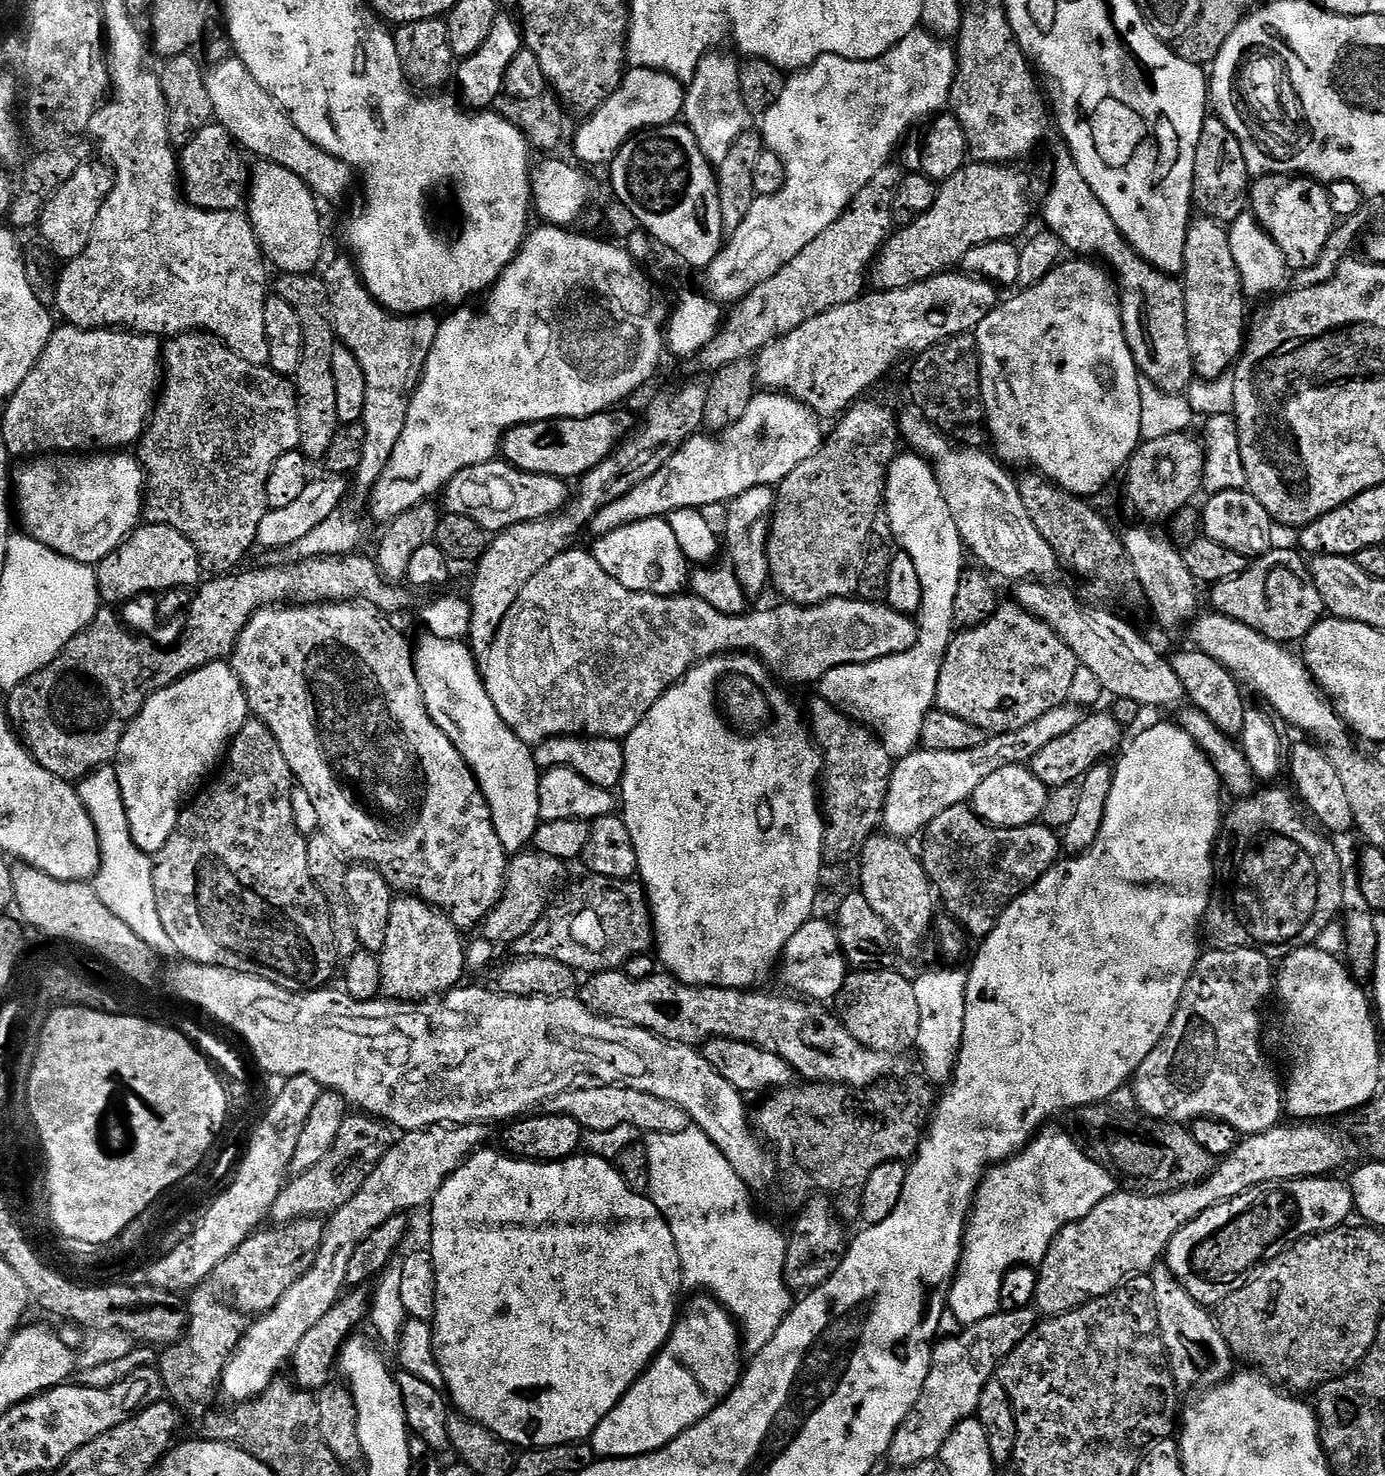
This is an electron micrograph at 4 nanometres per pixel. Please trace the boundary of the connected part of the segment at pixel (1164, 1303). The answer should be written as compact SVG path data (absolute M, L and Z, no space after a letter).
M1166 1266L1153 1268L1150 1275L1158 1306L1160 1336L1164 1339L1164 1351L1168 1354L1168 1365L1172 1368L1177 1389L1181 1393L1188 1392L1199 1380L1204 1386L1224 1383L1233 1375L1234 1357L1226 1338L1222 1338L1215 1315L1205 1305L1190 1298Z

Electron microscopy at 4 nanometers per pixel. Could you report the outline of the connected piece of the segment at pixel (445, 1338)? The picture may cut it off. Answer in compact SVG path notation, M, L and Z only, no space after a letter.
M497 1150L497 1152L484 1151L473 1152L458 1170L454 1170L454 1174L450 1174L450 1178L446 1178L442 1190L438 1190L438 1194L432 1199L430 1205L430 1211L432 1211L432 1245L430 1245L430 1251L434 1262L434 1274L436 1275L436 1316L430 1323L434 1334L434 1354L440 1367L440 1379L455 1411L459 1415L467 1416L469 1420L486 1426L495 1436L502 1438L506 1443L515 1446L517 1449L545 1448L546 1446L587 1441L593 1430L598 1426L598 1422L602 1422L602 1418L606 1418L606 1414L610 1414L610 1410L614 1410L614 1406L618 1406L618 1402L634 1386L636 1379L648 1369L648 1365L664 1349L664 1343L667 1342L672 1327L676 1325L678 1319L676 1295L682 1292L682 1281L680 1279L680 1263L678 1262L678 1246L674 1246L674 1234L670 1234L670 1226L666 1222L666 1218L662 1218L658 1206L654 1206L652 1199L647 1195L630 1190L630 1186L626 1186L626 1182L622 1182L622 1174L618 1174L613 1161L589 1154L577 1154L568 1157L566 1160L537 1162L534 1160L518 1160L500 1150Z

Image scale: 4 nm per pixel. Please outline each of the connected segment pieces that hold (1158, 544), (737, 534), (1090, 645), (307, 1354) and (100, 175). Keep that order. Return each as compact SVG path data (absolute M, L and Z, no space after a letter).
M1140 527L1144 528L1132 528L1128 533L1124 532L1122 539L1128 563L1136 576L1143 599L1145 601L1148 599L1152 603L1152 612L1162 627L1180 628L1184 623L1187 625L1198 612L1196 609L1198 585L1190 570L1186 570L1184 553L1179 547L1175 548L1170 541L1155 536L1148 529L1151 527Z
M775 487L748 490L727 505L728 517L722 528L722 544L730 561L732 572L738 578L745 597L756 596L770 584L768 575L768 531L772 525L772 511L776 505Z
M1039 579L1025 580L1015 585L1015 603L1023 611L1038 617L1060 635L1062 642L1070 646L1077 661L1098 678L1105 693L1113 692L1113 697L1133 699L1150 708L1172 708L1185 703L1186 697L1178 674L1174 674L1171 663L1156 653L1156 648L1148 640L1143 640L1124 620L1119 620L1112 612L1095 612L1087 608L1078 597L1064 588L1055 588L1052 582Z
M352 1290L341 1295L336 1305L330 1310L326 1310L326 1314L321 1320L302 1337L302 1342L298 1342L298 1350L294 1350L290 1361L293 1376L291 1379L294 1381L295 1387L313 1394L319 1393L321 1388L325 1388L333 1379L334 1369L340 1359L340 1352L344 1349L344 1343L359 1329L356 1327L363 1320L365 1323L369 1316L370 1296L367 1291Z
M85 162L46 202L40 215L38 233L49 252L57 261L67 262L78 258L82 250L90 242L90 234L94 230L94 222L98 222L102 206L107 202L112 189L114 173L107 163L92 164Z

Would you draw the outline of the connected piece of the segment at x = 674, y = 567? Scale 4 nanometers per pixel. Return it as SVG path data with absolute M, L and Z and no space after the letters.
M658 517L630 522L605 536L595 537L596 545L590 548L593 558L626 590L649 592L655 596L679 596L689 587L690 565L670 530L667 519Z

